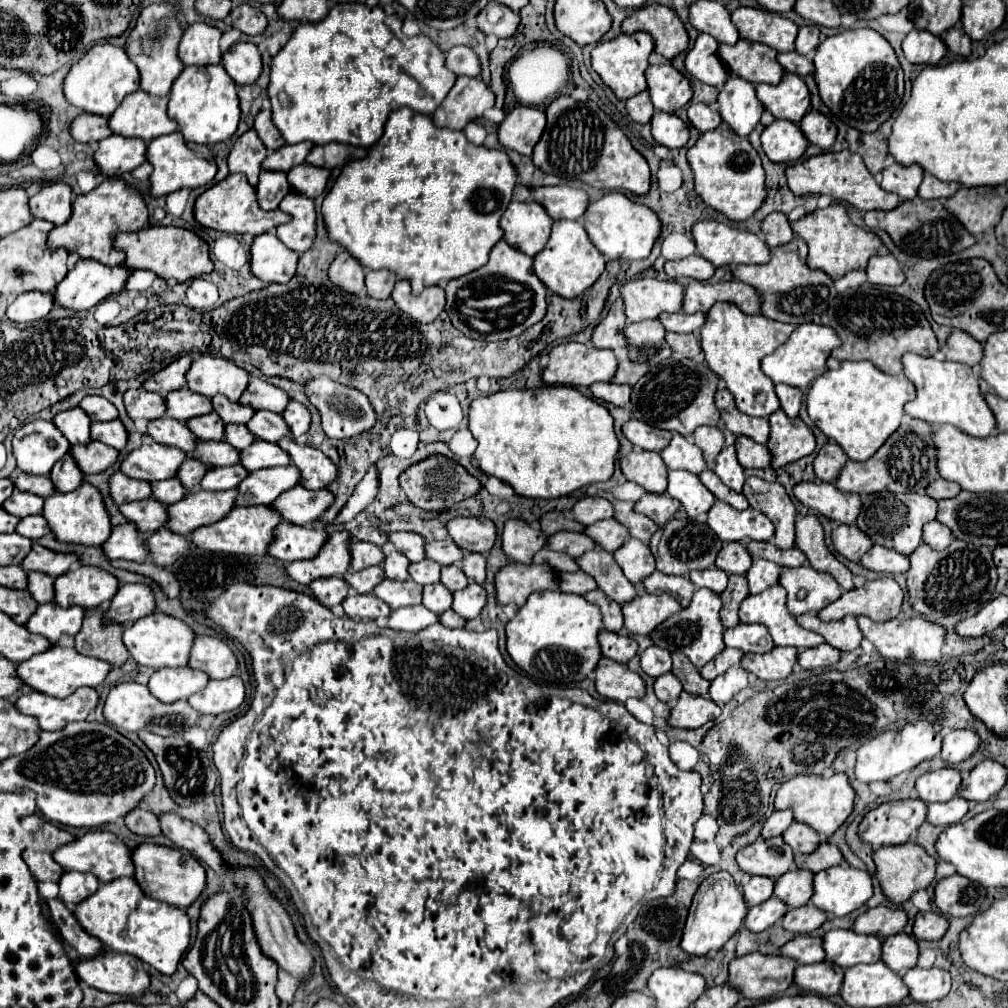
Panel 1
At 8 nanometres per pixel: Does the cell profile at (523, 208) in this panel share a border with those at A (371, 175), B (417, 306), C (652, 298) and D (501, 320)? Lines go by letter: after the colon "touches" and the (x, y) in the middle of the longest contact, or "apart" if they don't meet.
A: touches (501, 218)
B: apart
C: apart
D: touches (516, 249)

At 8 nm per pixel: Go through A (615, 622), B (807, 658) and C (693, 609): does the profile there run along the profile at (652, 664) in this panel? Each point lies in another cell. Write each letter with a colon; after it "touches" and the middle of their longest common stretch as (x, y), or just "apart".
A: apart
B: apart
C: touches (661, 647)

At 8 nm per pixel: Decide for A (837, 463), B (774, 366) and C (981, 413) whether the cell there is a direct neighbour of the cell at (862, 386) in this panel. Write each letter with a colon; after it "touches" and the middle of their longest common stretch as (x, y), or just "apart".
A: touches (840, 447)
B: touches (814, 379)
C: touches (915, 392)

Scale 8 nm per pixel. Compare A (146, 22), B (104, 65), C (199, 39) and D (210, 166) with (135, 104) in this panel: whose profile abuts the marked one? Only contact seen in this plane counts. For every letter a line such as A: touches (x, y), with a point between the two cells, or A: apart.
A: touches (153, 95)
B: touches (121, 101)
C: apart
D: touches (162, 135)

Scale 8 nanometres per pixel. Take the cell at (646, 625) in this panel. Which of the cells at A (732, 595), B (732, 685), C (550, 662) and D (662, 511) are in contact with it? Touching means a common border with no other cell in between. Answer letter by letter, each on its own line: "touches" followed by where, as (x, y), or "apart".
A: apart
B: apart
C: apart
D: apart

